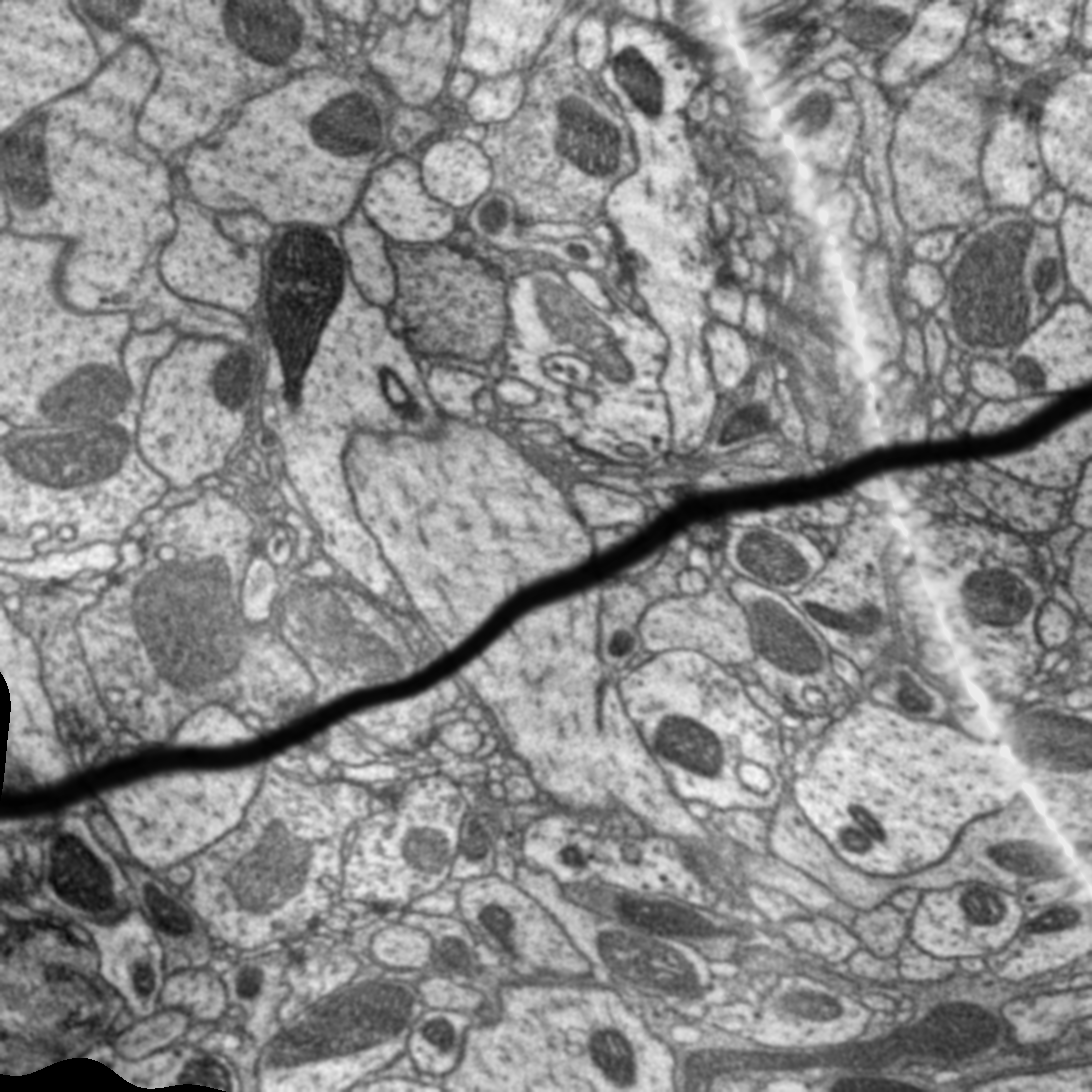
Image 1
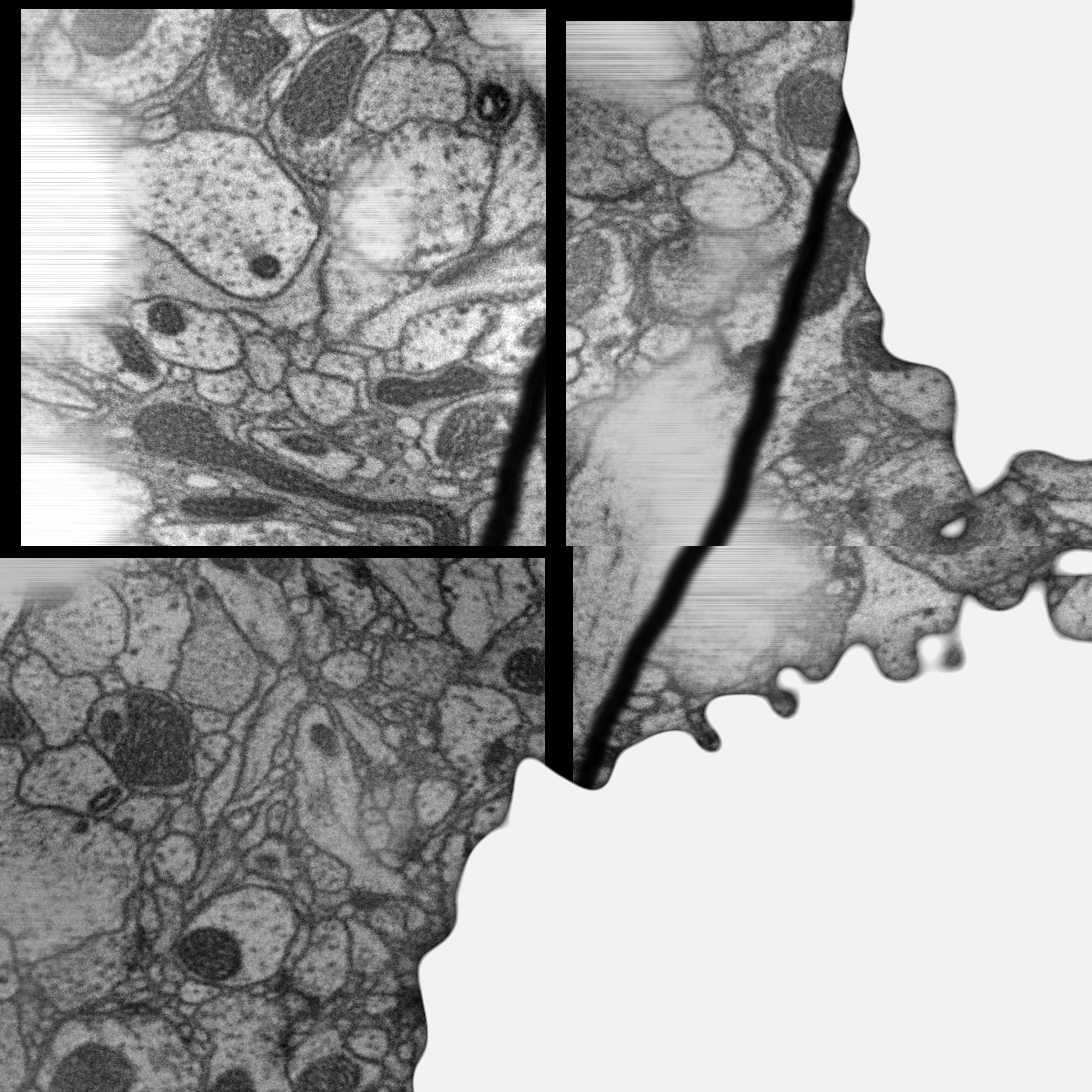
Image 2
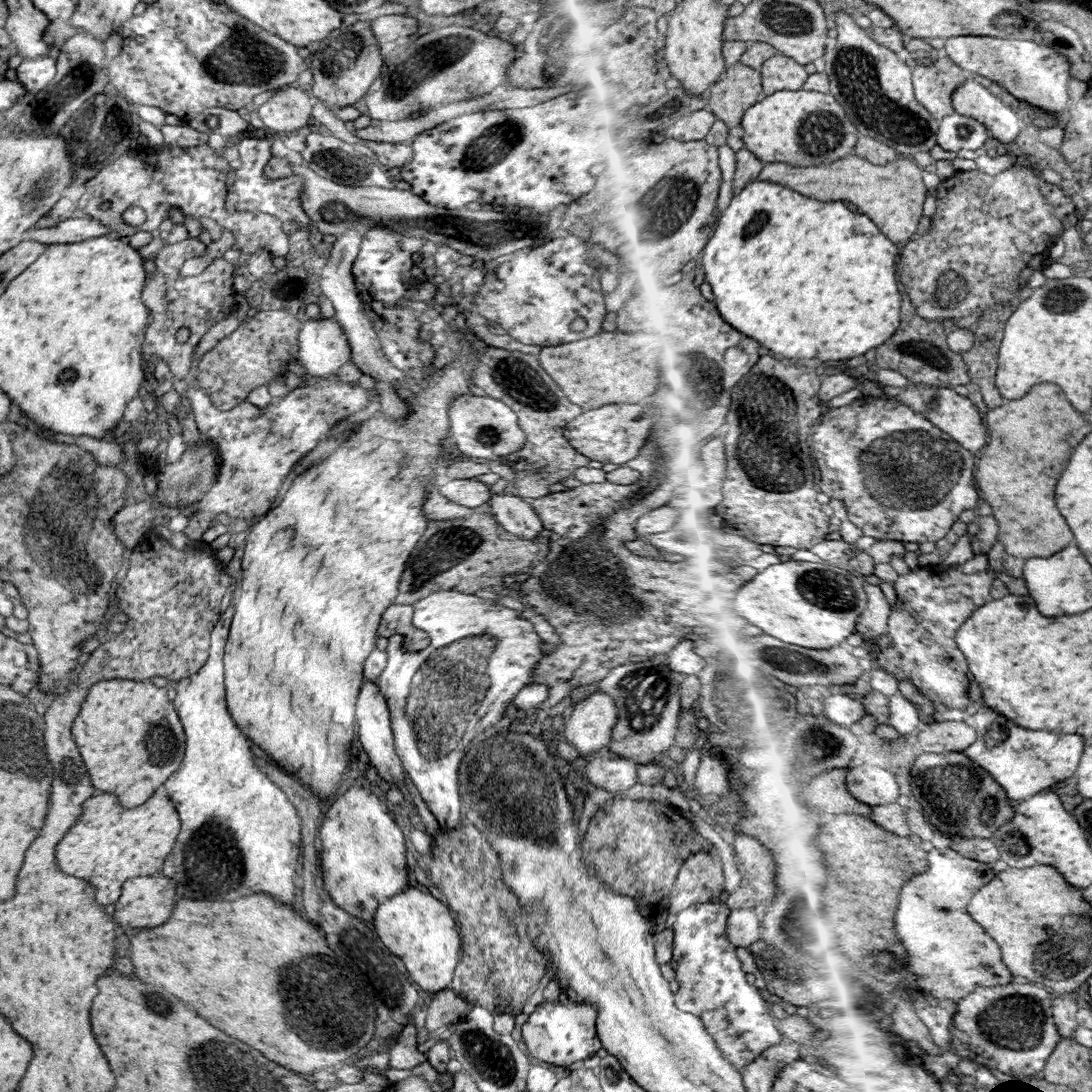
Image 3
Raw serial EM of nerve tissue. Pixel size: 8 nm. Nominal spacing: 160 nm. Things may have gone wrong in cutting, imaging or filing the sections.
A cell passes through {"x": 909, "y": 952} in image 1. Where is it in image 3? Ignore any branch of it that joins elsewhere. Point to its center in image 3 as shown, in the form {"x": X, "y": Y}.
{"x": 779, "y": 72}

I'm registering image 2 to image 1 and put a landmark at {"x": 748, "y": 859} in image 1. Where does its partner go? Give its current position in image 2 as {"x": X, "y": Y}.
{"x": 377, "y": 317}

